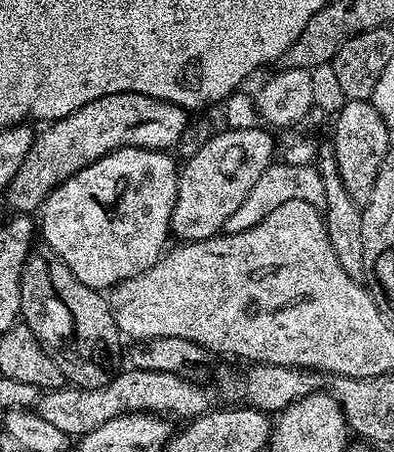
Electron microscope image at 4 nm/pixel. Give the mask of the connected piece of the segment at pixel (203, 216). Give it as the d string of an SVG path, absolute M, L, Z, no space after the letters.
M260 126L249 128L231 129L221 128L220 133L215 133L187 162L182 162L179 169L179 182L177 183L177 199L173 203L173 215L171 216L170 236L176 242L204 241L210 237L222 234L225 219L240 207L243 201L249 197L251 189L255 187L257 180L265 173L266 169L274 162L275 143L270 130L261 129Z

